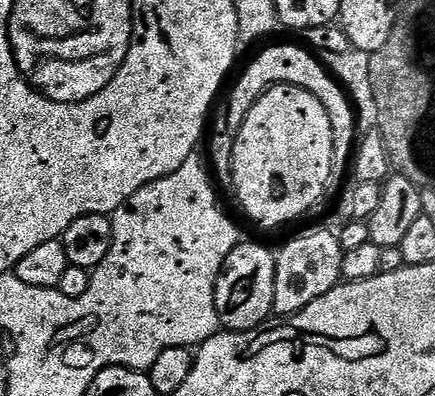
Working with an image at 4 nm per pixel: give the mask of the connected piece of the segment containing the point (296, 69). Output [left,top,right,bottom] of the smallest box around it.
[228,43,358,168]

